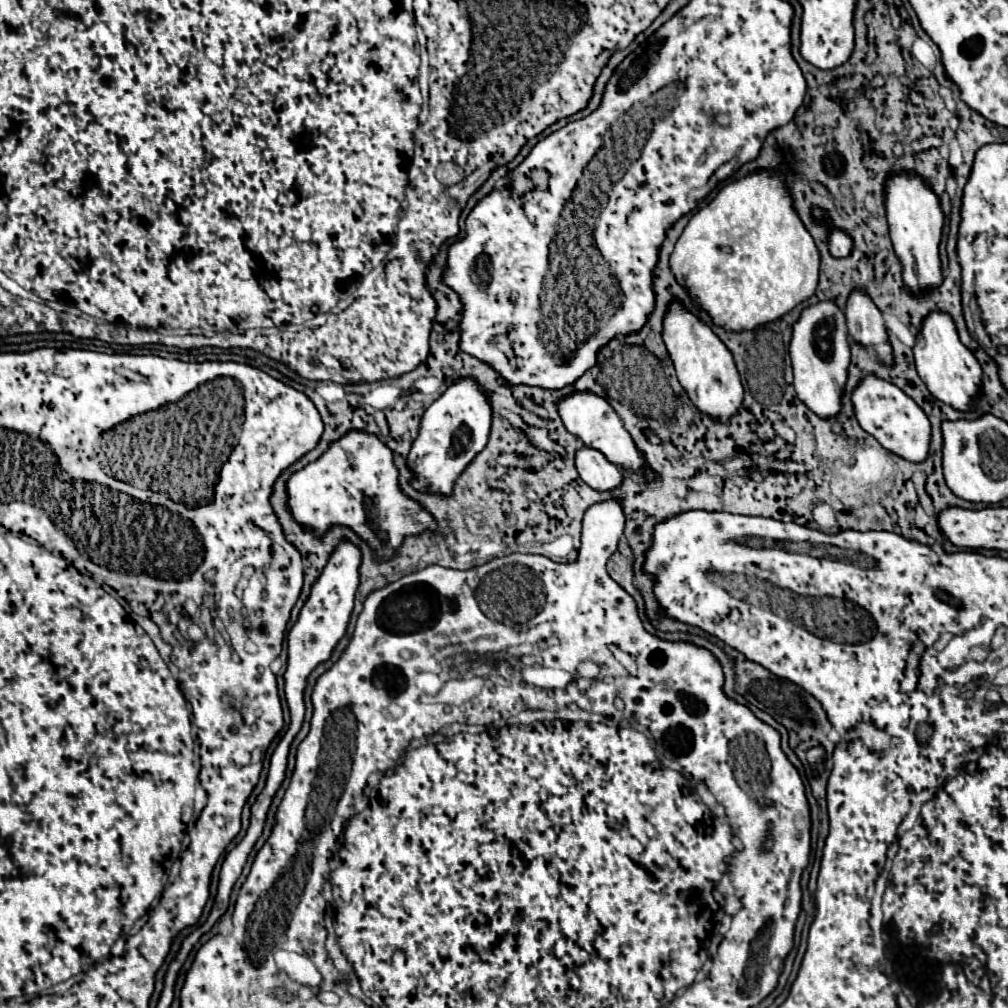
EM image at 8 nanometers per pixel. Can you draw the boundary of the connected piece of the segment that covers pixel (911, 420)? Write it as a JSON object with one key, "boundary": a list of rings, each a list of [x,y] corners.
{"boundary":[[[870,373],[862,377],[854,387],[852,405],[860,427],[870,433],[882,447],[908,461],[924,461],[928,457],[930,421],[924,411],[902,389]]]}

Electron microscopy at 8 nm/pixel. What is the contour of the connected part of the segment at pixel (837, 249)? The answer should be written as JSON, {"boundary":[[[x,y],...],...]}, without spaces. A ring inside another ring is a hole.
{"boundary":[[[842,231],[830,233],[830,253],[834,257],[846,257],[852,251],[852,239]]]}

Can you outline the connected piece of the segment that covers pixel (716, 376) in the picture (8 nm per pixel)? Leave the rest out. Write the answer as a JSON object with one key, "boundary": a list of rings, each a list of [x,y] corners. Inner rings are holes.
{"boundary":[[[672,299],[662,319],[662,339],[674,363],[678,381],[692,403],[702,413],[718,419],[728,419],[730,415],[734,415],[742,405],[744,389],[732,353],[720,341],[720,337],[698,315],[690,313],[678,299]]]}

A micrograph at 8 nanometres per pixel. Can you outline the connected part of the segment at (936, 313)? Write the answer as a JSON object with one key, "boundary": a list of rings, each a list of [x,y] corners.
{"boundary":[[[934,309],[922,319],[922,329],[920,329],[920,333],[916,337],[916,345],[914,345],[914,361],[916,361],[920,379],[926,383],[926,387],[930,389],[930,393],[936,399],[940,399],[942,403],[946,403],[958,411],[970,409],[972,399],[980,391],[982,369],[980,369],[976,357],[972,355],[972,351],[960,343],[956,325],[948,313]]]}

